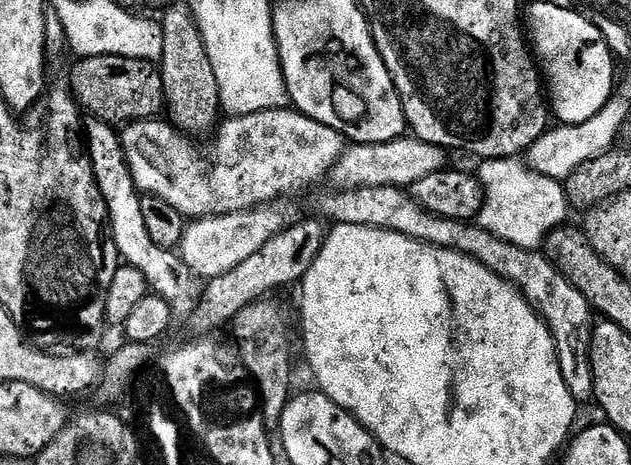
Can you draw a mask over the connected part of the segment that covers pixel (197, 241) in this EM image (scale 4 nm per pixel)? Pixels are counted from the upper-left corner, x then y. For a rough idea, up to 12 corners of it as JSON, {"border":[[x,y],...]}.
{"border":[[268,202],[183,229],[177,252],[200,278],[223,276],[283,231]]}

